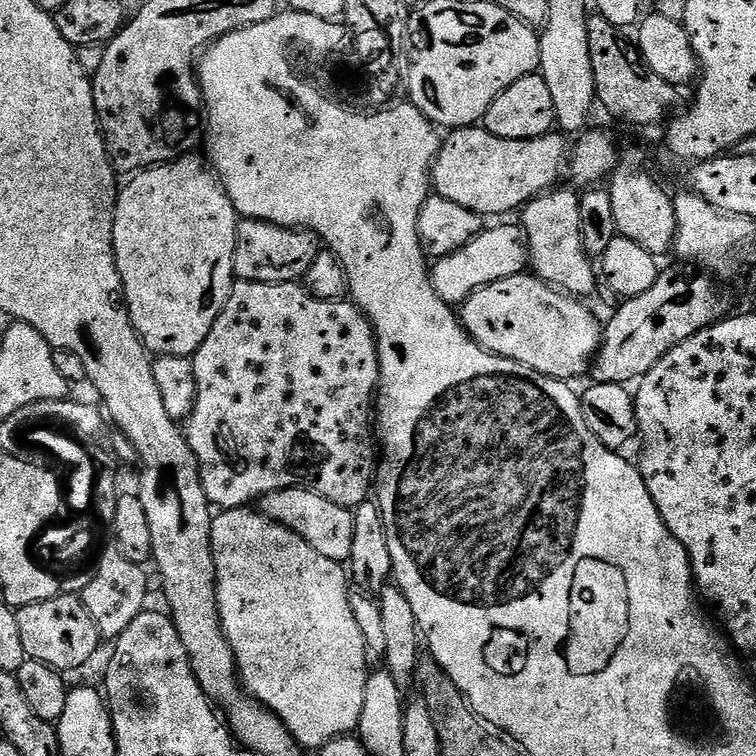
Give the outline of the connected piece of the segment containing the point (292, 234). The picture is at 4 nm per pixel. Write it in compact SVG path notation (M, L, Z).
M241 219L234 238L234 276L246 282L295 284L303 281L314 258L322 251L322 241L307 228L283 228L265 220Z

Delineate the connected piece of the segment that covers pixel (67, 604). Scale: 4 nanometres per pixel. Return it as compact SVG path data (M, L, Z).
M79 595L55 596L42 602L27 604L15 609L18 631L22 633L22 646L27 659L46 662L68 674L71 668L80 668L102 645L102 637L94 618L86 610Z

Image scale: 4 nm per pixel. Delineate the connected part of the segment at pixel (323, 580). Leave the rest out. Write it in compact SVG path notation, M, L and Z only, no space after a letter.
M251 507L226 508L213 515L212 553L216 571L216 597L220 611L220 624L224 627L226 638L234 650L236 670L240 673L240 682L244 691L255 698L259 704L264 704L286 725L292 737L300 743L301 749L319 750L331 740L355 733L360 726L362 702L370 667L366 660L366 646L362 632L358 628L357 619L354 618L354 611L351 610L350 576L345 565L334 562L323 554L318 554L318 550L314 550L314 546L310 546L310 542L306 542L286 526L277 524L263 512L253 510Z

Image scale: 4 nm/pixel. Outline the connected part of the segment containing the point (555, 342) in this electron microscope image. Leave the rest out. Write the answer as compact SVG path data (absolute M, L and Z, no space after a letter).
M521 274L514 278L502 278L478 290L469 300L464 301L458 315L464 329L487 352L505 356L514 362L522 362L538 370L538 374L546 374L555 380L572 382L575 381L575 376L580 376L583 372L585 375L591 369L602 339L601 321L596 321L595 314L584 304L587 303L583 299L545 284L535 274Z

